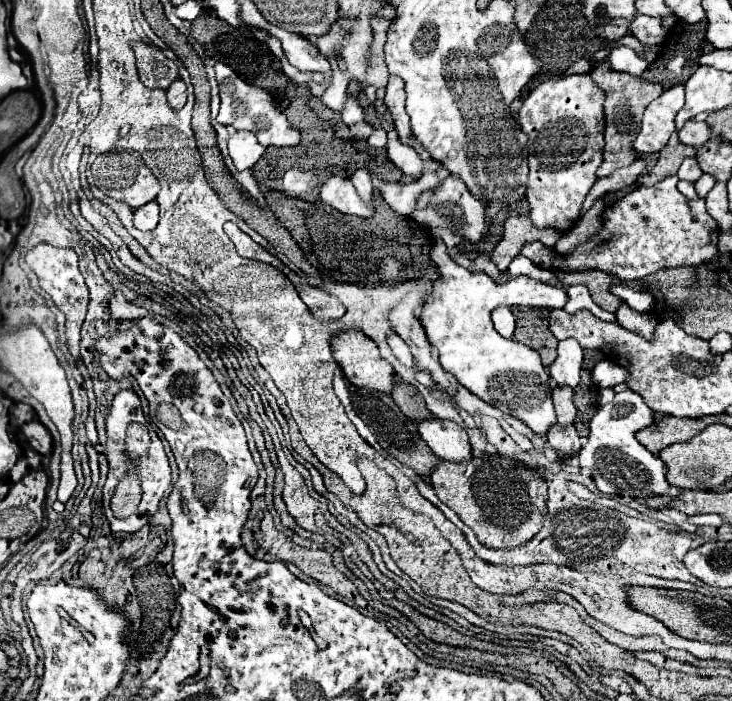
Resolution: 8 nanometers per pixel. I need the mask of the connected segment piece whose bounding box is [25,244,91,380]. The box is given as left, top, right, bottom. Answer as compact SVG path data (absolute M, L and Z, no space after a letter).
M37 244L35 248L31 248L25 254L25 262L37 274L39 286L51 296L55 306L65 314L65 336L67 336L69 352L75 358L75 364L79 364L83 378L91 380L89 374L87 374L87 368L81 362L81 354L79 354L79 330L81 330L81 324L85 320L85 312L87 312L87 304L89 304L89 290L87 290L83 276L77 268L77 254L71 248L55 248L55 246L49 246L49 244Z

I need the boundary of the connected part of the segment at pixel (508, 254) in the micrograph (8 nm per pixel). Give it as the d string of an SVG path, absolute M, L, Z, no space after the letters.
M515 216L505 220L505 234L503 240L495 246L495 250L489 254L489 258L495 262L495 266L505 272L511 264L511 260L521 252L521 248L529 242L541 242L545 248L553 248L555 242L563 234L559 230L541 230L533 226L529 216Z

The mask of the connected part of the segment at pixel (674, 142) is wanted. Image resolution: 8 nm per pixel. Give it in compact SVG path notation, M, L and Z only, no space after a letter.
M673 134L673 136L669 138L667 146L661 150L657 164L655 164L649 172L641 174L639 180L637 180L637 184L641 184L641 186L651 186L651 184L655 184L655 182L661 182L661 180L667 178L667 176L677 174L681 162L683 162L685 158L689 158L689 156L695 156L695 152L697 152L697 148L681 144L679 138L677 138L677 134Z

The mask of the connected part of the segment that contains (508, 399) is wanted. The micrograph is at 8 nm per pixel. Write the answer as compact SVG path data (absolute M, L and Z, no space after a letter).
M443 242L433 244L431 258L439 268L439 278L425 294L425 304L419 320L427 340L439 352L443 370L455 376L457 382L471 394L479 396L501 412L523 420L535 434L545 436L555 422L549 374L535 350L493 332L491 310L499 304L563 308L567 302L565 288L557 288L527 276L513 278L505 284L495 284L485 272L455 264L449 258L447 246Z

